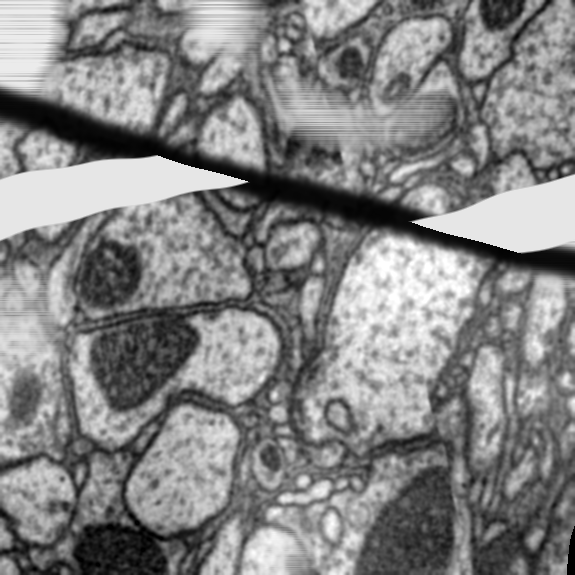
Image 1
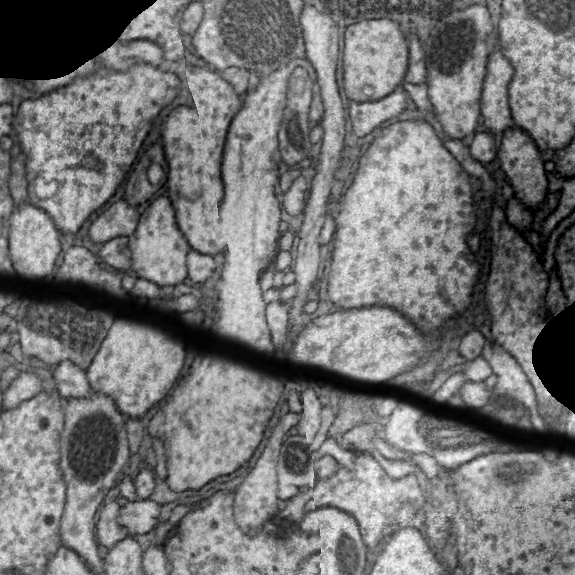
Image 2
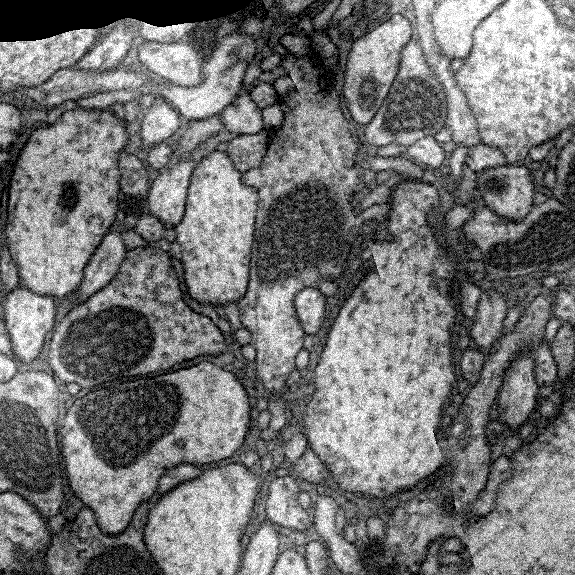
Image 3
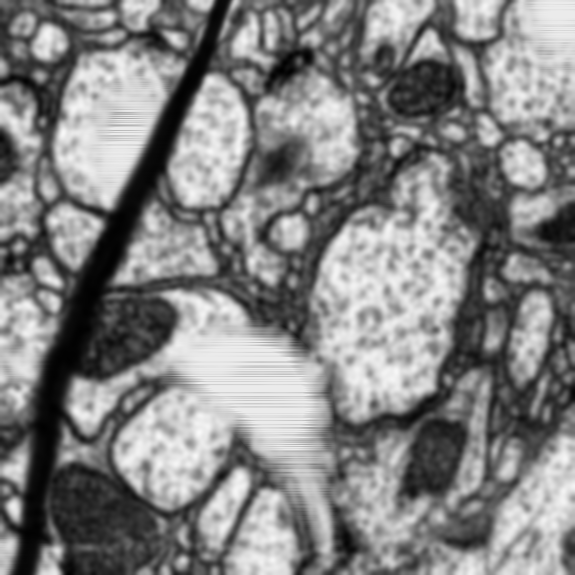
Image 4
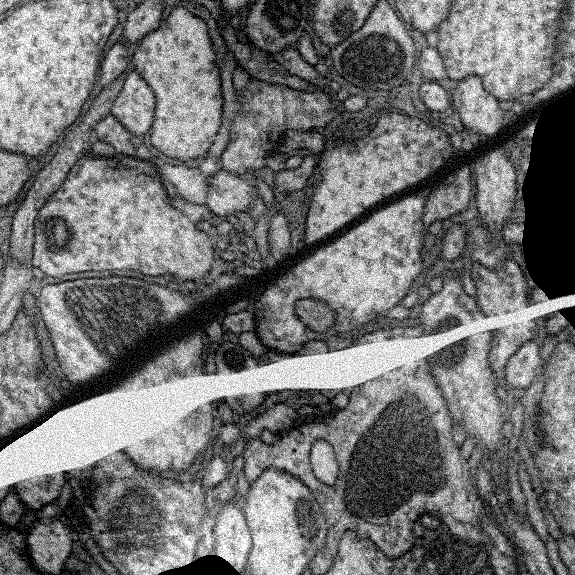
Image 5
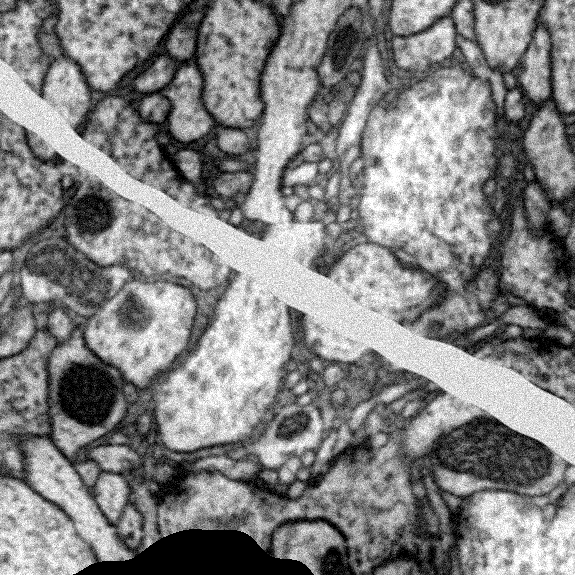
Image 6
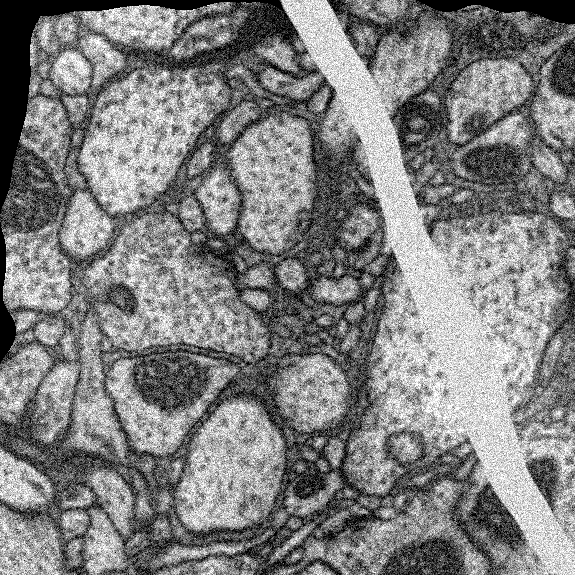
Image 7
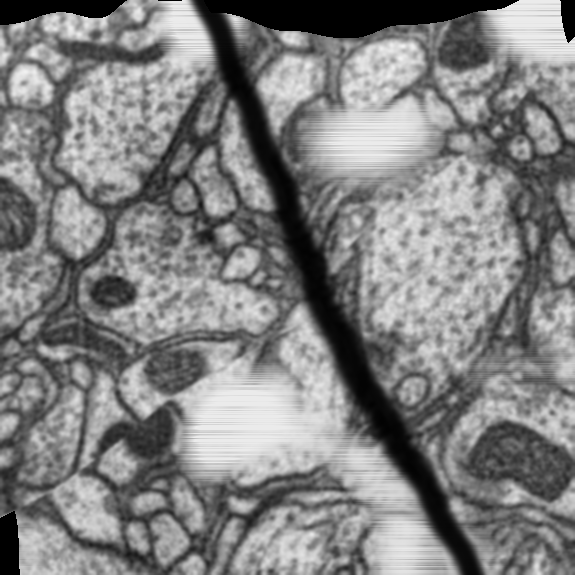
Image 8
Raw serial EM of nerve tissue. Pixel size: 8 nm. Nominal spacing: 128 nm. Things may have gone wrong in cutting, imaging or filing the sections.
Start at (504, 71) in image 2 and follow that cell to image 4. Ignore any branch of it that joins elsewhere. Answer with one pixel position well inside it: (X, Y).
(525, 167)

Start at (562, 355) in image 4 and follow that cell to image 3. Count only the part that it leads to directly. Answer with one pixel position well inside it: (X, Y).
(545, 367)

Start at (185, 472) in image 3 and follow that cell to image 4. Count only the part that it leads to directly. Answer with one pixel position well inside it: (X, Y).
(136, 399)

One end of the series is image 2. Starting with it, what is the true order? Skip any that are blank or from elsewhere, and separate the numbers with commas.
2, 6, 8, 7, 5, 1, 4, 3

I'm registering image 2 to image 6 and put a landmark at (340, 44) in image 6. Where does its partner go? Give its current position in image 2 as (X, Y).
(297, 115)

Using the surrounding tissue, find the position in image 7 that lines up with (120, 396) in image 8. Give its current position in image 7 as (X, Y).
(106, 392)

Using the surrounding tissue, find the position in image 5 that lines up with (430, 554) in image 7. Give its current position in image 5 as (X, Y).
(385, 445)

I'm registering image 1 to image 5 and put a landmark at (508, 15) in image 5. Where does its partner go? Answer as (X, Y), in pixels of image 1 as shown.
(557, 91)

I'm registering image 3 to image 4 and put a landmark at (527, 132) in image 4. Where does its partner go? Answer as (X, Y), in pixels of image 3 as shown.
(506, 154)

